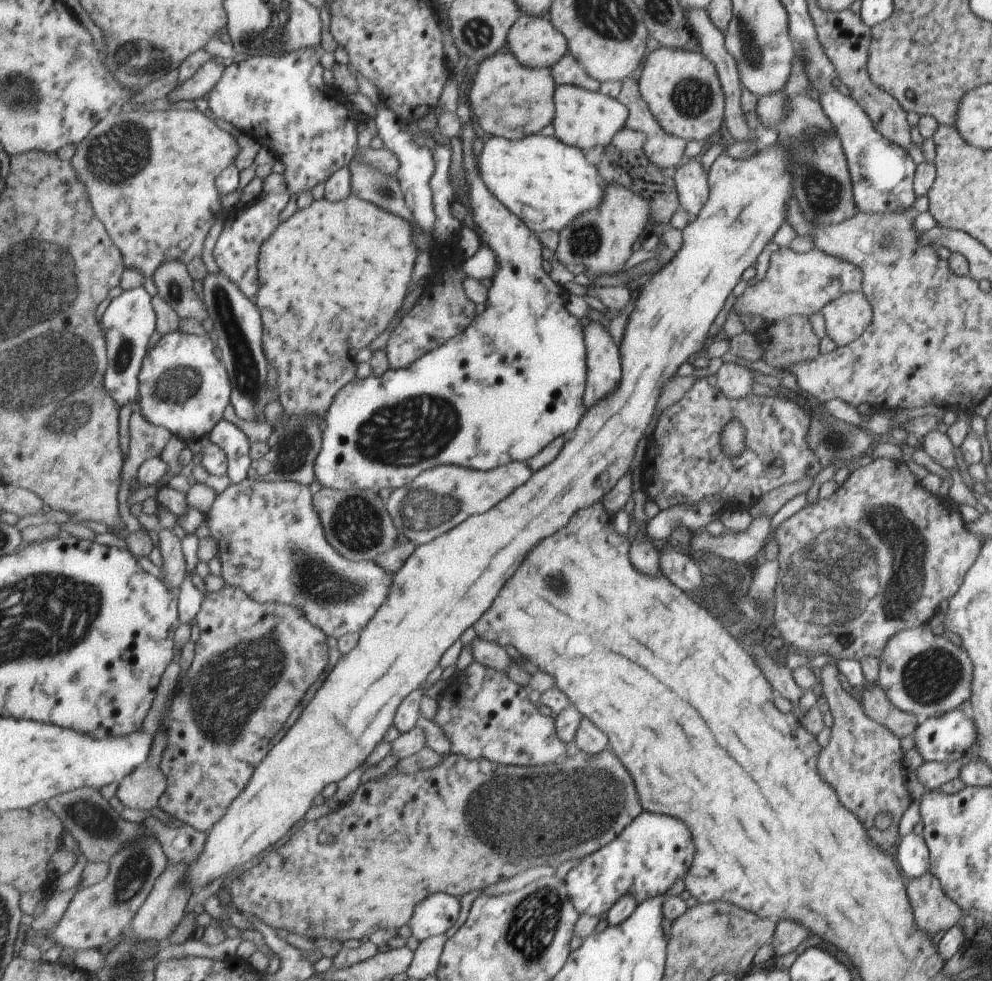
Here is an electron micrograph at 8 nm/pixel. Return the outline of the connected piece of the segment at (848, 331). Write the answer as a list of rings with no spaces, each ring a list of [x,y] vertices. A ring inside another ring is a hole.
[[[861,290],[841,294],[820,311],[825,320],[824,333],[836,347],[856,341],[872,320],[871,306]]]

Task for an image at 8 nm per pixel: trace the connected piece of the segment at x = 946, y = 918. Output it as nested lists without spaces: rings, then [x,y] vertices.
[[[930,872],[909,878],[909,902],[913,902],[917,926],[929,934],[947,930],[961,918],[960,908],[944,894],[939,880]]]

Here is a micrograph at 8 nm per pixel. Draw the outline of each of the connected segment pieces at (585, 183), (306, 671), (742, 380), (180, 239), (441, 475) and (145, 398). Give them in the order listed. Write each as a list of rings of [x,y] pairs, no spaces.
[[[535,134],[518,140],[489,136],[485,141],[484,148],[479,151],[477,164],[479,164],[481,178],[487,182],[489,190],[491,190],[491,192],[493,192],[493,194],[495,194],[495,196],[497,196],[497,198],[499,198],[501,202],[503,202],[505,206],[513,212],[513,214],[515,214],[518,218],[521,218],[521,221],[536,234],[543,234],[544,232],[549,232],[549,230],[559,232],[559,230],[567,228],[567,226],[569,226],[569,222],[573,224],[573,220],[577,220],[577,218],[579,218],[579,214],[585,214],[585,212],[589,212],[589,210],[593,210],[593,208],[601,206],[601,202],[605,200],[605,192],[603,192],[603,188],[597,184],[597,170],[595,170],[591,164],[587,164],[587,162],[585,162],[585,158],[581,156],[579,148],[569,148],[569,146],[565,146],[565,144],[561,143],[555,135],[551,137],[543,136],[543,134]]]
[[[226,585],[217,592],[211,592],[205,598],[201,611],[196,617],[200,636],[195,642],[195,654],[192,665],[188,668],[186,674],[180,678],[180,687],[174,692],[170,711],[166,714],[163,721],[163,728],[167,730],[166,735],[168,745],[163,750],[163,760],[161,760],[161,770],[168,778],[167,792],[161,796],[159,808],[162,809],[169,817],[182,821],[183,824],[193,826],[196,830],[208,833],[213,826],[227,814],[231,802],[245,790],[252,781],[253,774],[256,769],[268,758],[273,738],[285,728],[287,720],[291,718],[291,714],[295,712],[295,707],[301,704],[301,700],[305,698],[307,690],[313,686],[313,682],[325,671],[329,664],[329,647],[327,647],[327,634],[323,630],[316,628],[309,618],[303,613],[303,608],[288,606],[282,603],[261,604],[255,598],[247,595],[245,590],[236,588],[235,586]]]
[[[723,361],[712,377],[716,388],[729,400],[739,400],[752,395],[752,375],[741,366],[741,361]]]
[[[196,109],[122,112],[119,115],[105,118],[92,131],[92,134],[85,138],[84,142],[79,142],[77,153],[71,160],[79,180],[87,186],[87,192],[89,192],[91,202],[93,202],[93,210],[97,212],[97,217],[101,218],[101,221],[105,224],[113,243],[120,248],[120,252],[124,255],[126,268],[135,268],[135,270],[139,270],[145,276],[145,286],[147,286],[149,294],[153,294],[153,297],[159,296],[155,274],[167,260],[181,260],[195,280],[203,281],[203,278],[207,278],[207,274],[209,274],[207,268],[205,268],[205,262],[203,262],[203,246],[205,246],[205,238],[207,238],[209,230],[215,226],[217,218],[222,218],[223,215],[223,206],[221,206],[221,200],[219,200],[220,191],[216,184],[217,178],[220,177],[221,172],[224,172],[235,162],[235,158],[241,152],[237,140],[229,132],[225,132],[213,119],[214,117],[209,112],[201,112]]]
[[[525,461],[508,463],[491,471],[440,465],[423,472],[408,486],[396,489],[386,501],[398,531],[409,536],[415,546],[428,544],[465,522],[473,514],[483,514],[505,500],[515,488],[531,479],[533,470]]]
[[[177,330],[167,334],[153,349],[150,349],[143,362],[140,374],[141,412],[149,422],[169,428],[173,435],[183,439],[189,445],[208,436],[211,430],[223,420],[225,408],[232,404],[231,376],[222,362],[215,341],[215,337],[211,335],[197,336],[197,334],[185,334]]]

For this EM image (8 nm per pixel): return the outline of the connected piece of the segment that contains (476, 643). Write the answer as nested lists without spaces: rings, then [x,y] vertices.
[[[477,638],[471,642],[471,654],[475,662],[481,662],[487,668],[499,671],[507,671],[511,664],[517,663],[520,666],[526,660],[510,649],[503,648],[492,641]]]

